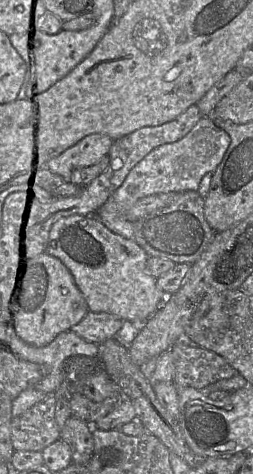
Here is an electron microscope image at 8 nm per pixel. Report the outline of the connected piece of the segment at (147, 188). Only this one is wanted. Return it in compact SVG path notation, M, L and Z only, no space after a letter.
M213 116L203 117L182 139L161 145L152 150L128 174L123 184L96 211L96 217L112 232L131 241L136 241L134 222L125 218L125 211L138 200L159 194L197 191L202 178L214 172L221 163L231 142L230 136L215 123Z

